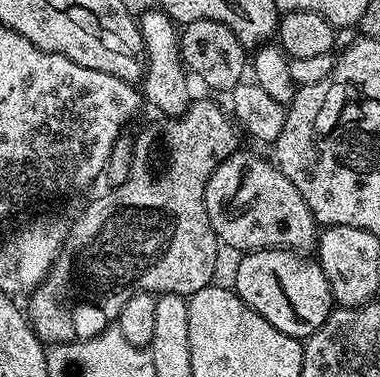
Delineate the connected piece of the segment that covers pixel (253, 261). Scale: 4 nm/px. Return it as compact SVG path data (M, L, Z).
M261 248L247 252L235 266L232 281L234 293L245 304L252 306L264 322L276 326L280 334L288 334L300 341L316 334L335 307L324 270L317 259L310 257L309 260L306 256L309 255L289 248Z

